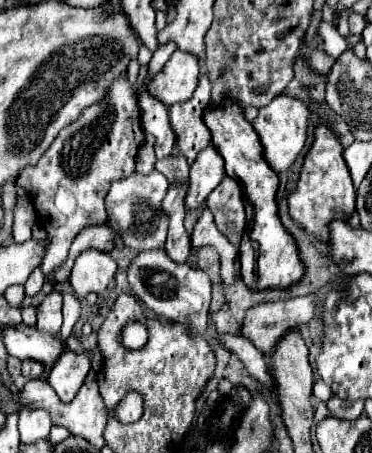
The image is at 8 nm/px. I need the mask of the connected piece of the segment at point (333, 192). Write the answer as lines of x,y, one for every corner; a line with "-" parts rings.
316,125
314,129
314,143
310,151
304,157
304,165
300,171
300,179
296,185
296,191
288,197
290,205
290,215
308,231
314,233
322,243
328,239
328,225
334,219
344,219
354,213
354,203
356,203
356,191
350,179
348,165
344,163
342,157
342,143
338,135
326,127
326,125

